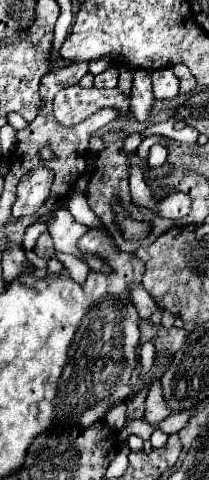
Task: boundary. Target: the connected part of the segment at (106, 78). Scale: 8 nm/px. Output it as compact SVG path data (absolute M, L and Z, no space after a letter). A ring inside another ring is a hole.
M114 68L104 70L102 74L94 76L94 86L96 88L116 88L118 86L118 72Z

